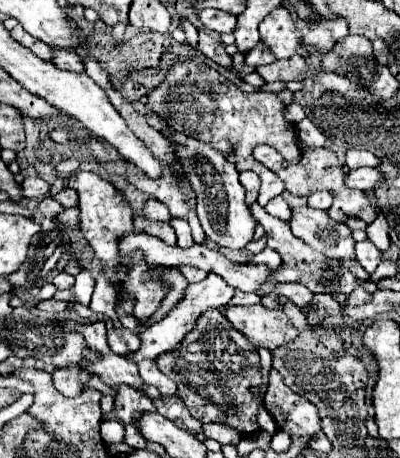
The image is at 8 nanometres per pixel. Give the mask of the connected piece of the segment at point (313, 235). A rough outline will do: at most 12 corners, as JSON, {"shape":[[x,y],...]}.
{"shape":[[292,209],[290,229],[326,257],[354,257],[352,231],[326,211]]}

